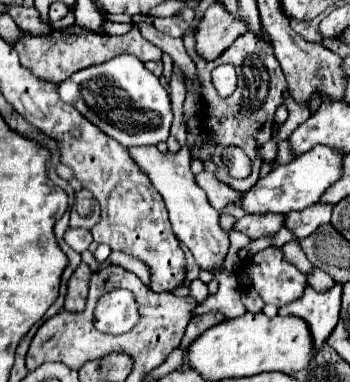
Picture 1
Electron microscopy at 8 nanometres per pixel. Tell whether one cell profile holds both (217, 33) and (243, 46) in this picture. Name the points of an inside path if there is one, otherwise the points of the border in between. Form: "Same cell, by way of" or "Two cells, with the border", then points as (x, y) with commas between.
Two cells, with the border (195, 27), (195, 48), (208, 61), (217, 59), (240, 35), (244, 35), (249, 30)

